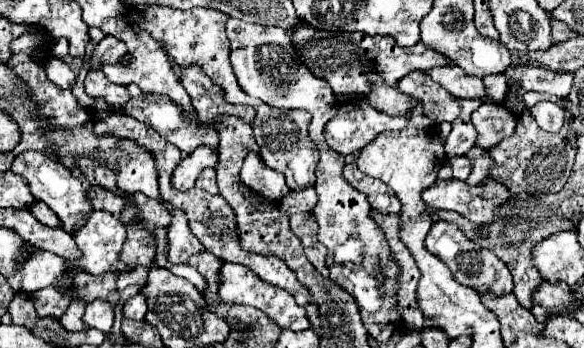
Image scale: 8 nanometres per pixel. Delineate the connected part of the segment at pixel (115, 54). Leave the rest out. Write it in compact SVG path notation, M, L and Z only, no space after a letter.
M106 35L92 51L92 55L86 59L90 69L100 69L102 63L118 63L118 59L124 55L126 51L126 43L122 43L120 39Z

